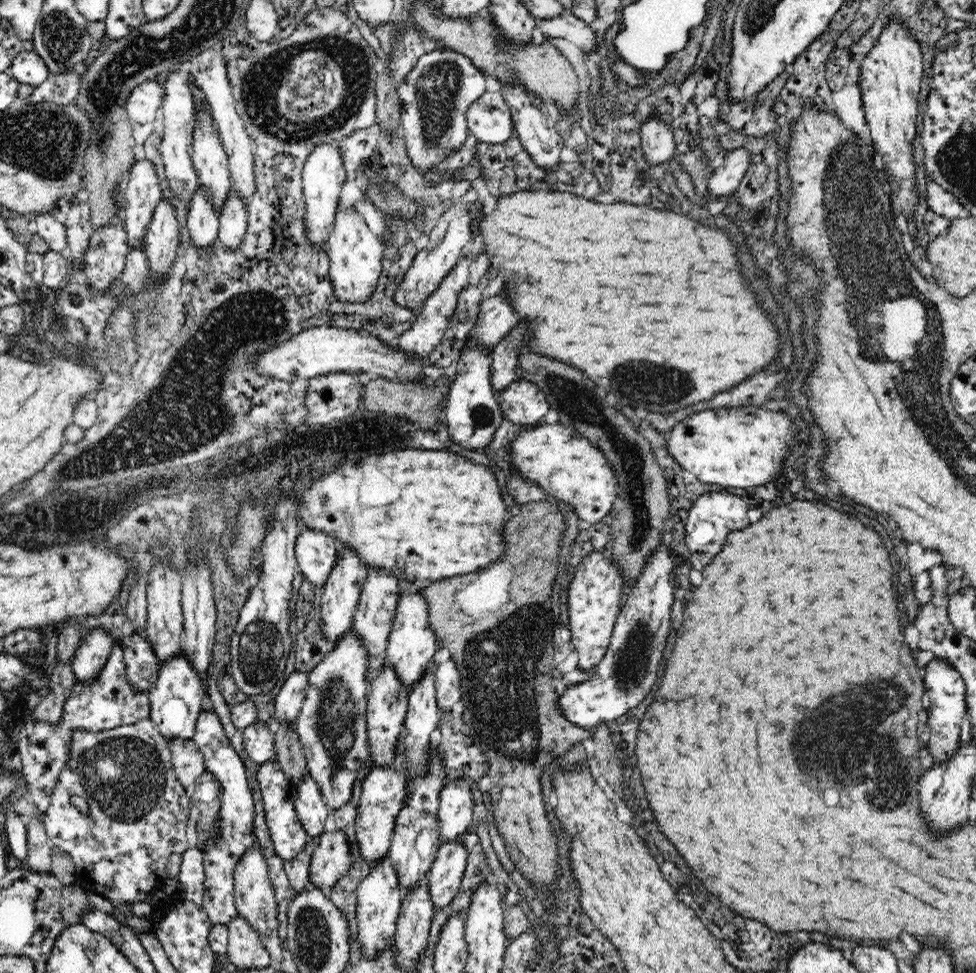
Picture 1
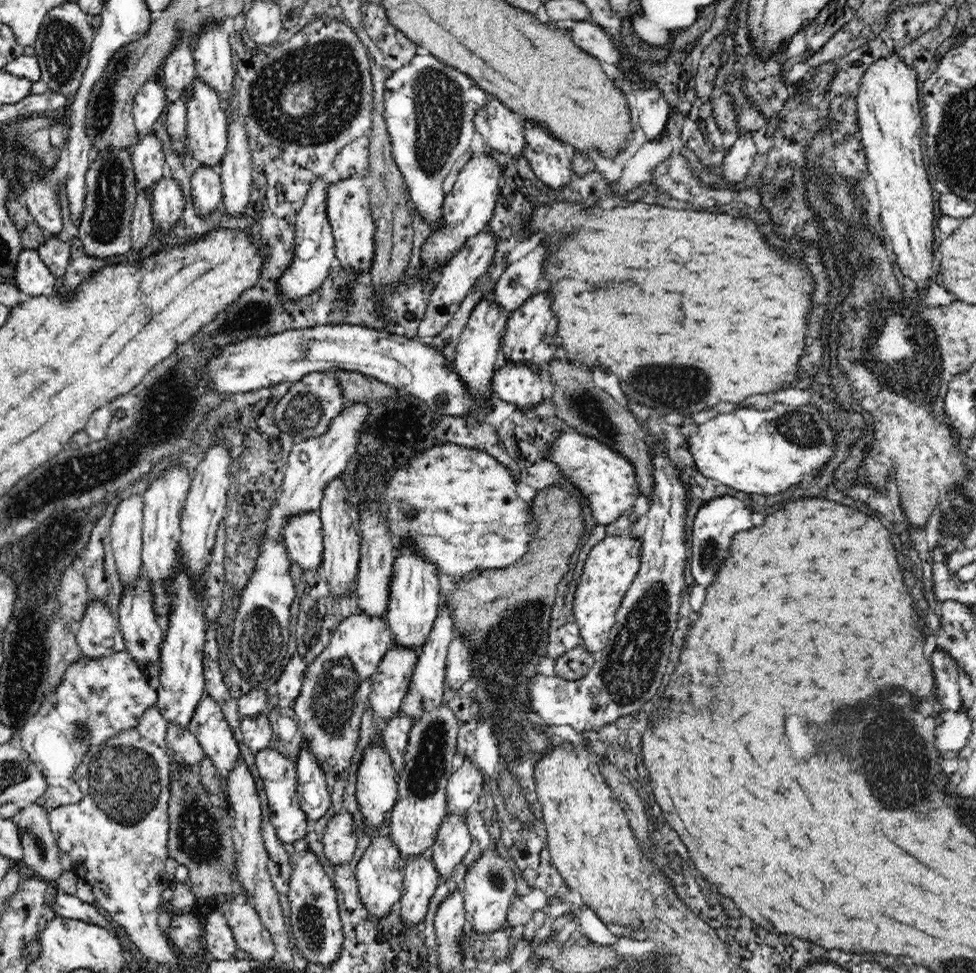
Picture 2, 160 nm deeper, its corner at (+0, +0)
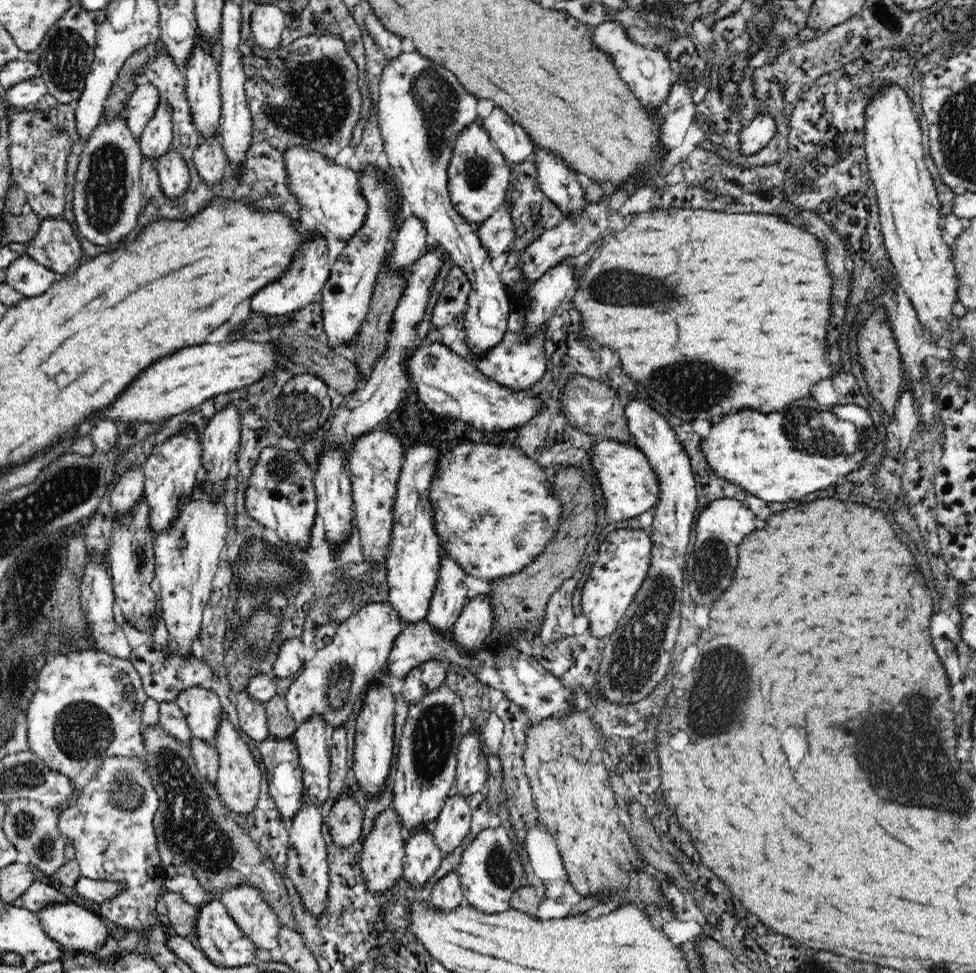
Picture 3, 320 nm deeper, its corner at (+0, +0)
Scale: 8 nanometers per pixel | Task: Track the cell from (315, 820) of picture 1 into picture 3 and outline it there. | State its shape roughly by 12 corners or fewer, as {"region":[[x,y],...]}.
{"region":[[318,715],[295,731],[303,796],[329,797],[327,722]]}

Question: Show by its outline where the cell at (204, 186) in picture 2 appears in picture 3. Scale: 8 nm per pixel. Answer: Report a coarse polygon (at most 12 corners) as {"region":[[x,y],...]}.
{"region":[[219,134],[200,141],[193,163],[208,185],[221,181],[227,162]]}

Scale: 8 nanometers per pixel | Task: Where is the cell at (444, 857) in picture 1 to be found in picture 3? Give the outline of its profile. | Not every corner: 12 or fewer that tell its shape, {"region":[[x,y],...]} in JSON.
{"region":[[453,792],[431,825],[442,858],[470,832],[467,797]]}

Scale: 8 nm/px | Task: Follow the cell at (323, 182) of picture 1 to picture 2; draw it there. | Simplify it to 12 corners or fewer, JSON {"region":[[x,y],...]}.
{"region":[[330,183],[310,184],[295,218],[294,258],[277,290],[316,292],[336,262]]}

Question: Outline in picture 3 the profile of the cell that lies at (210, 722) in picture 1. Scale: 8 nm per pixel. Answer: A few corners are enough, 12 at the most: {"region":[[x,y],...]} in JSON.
{"region":[[211,689],[179,692],[193,737],[215,744],[222,711]]}

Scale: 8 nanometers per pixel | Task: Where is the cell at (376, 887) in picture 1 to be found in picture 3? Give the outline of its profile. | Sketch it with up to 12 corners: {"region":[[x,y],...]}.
{"region":[[394,807],[365,834],[360,870],[370,893],[403,876],[402,819]]}

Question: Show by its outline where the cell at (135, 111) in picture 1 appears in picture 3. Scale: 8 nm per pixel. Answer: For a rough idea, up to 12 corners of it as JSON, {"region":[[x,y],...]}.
{"region":[[153,84],[134,88],[127,125],[139,139],[154,118],[160,93]]}

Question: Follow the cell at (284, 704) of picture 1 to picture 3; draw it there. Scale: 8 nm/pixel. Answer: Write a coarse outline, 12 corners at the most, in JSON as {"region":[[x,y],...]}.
{"region":[[301,637],[287,638],[273,661],[274,674],[294,682],[310,652]]}

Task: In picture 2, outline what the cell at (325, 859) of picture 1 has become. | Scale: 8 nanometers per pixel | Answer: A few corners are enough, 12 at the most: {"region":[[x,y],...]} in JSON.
{"region":[[331,817],[322,842],[332,865],[347,863],[357,847],[354,817]]}

